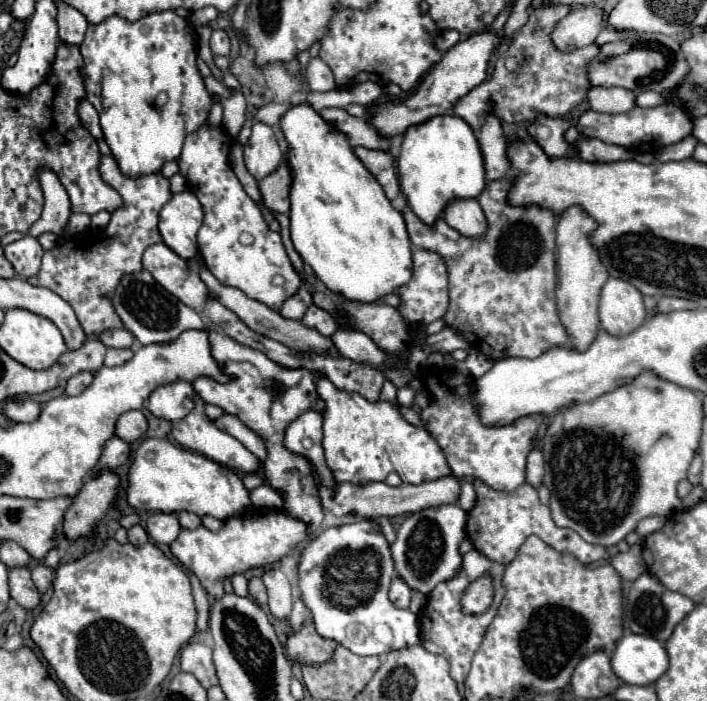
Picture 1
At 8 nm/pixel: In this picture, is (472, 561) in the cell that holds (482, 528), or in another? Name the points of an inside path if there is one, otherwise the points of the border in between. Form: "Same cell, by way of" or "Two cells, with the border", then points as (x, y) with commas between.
Two cells, with the border (474, 549), (477, 549), (479, 552), (481, 552), (482, 555), (488, 556), (491, 560), (497, 561), (499, 564), (504, 564), (506, 567)

